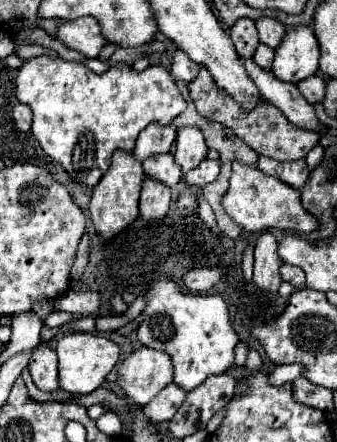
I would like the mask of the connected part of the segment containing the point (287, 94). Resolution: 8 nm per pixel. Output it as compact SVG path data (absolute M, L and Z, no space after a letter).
M239 58L239 60L245 66L247 76L253 80L265 102L277 106L295 126L303 126L319 132L319 122L313 106L299 94L293 82L283 82L275 78L271 70L261 70L259 66L255 66L255 60L251 58Z

